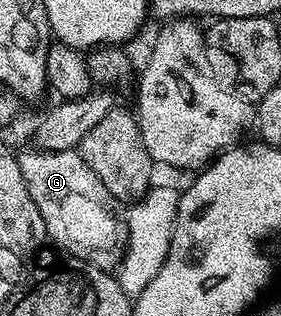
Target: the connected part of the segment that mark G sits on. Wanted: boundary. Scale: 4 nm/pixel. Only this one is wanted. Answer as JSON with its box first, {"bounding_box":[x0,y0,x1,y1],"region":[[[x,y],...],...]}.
{"bounding_box":[17,147,126,271],"region":[[[31,147],[27,153],[19,152],[17,159],[20,171],[24,175],[24,183],[28,187],[28,195],[32,195],[40,211],[40,219],[44,219],[47,238],[51,242],[54,240],[63,249],[63,254],[79,257],[81,261],[95,265],[103,271],[117,270],[126,251],[126,219],[123,210],[118,210],[121,209],[119,202],[115,201],[108,187],[100,183],[96,171],[92,171],[92,167],[88,167],[82,156],[72,149],[53,153],[47,149]]]}

